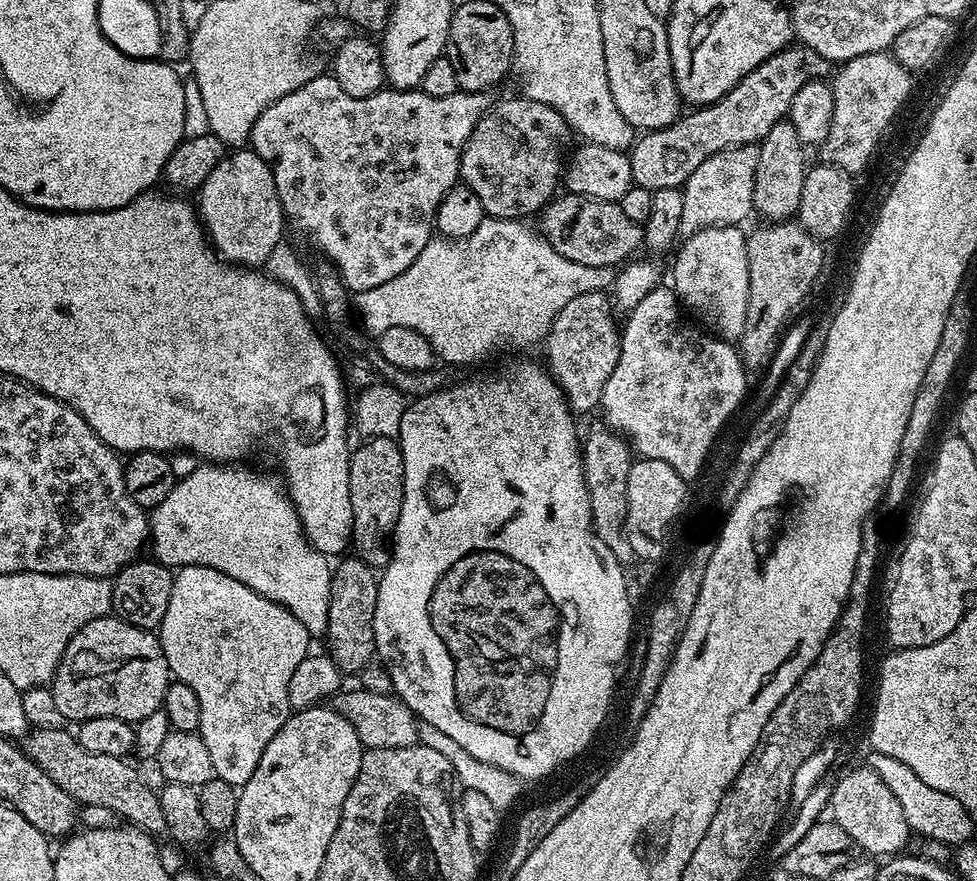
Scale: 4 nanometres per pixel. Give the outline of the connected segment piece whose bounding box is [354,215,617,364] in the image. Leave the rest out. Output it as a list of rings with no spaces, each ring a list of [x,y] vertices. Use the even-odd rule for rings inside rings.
[[[485,215],[478,230],[474,230],[474,234],[470,234],[466,238],[461,240],[433,238],[428,241],[422,254],[418,254],[418,258],[414,258],[414,262],[410,262],[410,266],[406,266],[406,270],[402,270],[402,274],[398,274],[398,278],[390,278],[390,282],[382,282],[382,286],[374,286],[374,290],[355,293],[355,311],[360,320],[368,316],[368,320],[364,324],[372,324],[372,334],[385,332],[394,326],[406,326],[406,330],[418,330],[418,334],[422,334],[422,338],[426,338],[430,342],[433,353],[439,359],[441,356],[448,364],[472,364],[475,360],[484,360],[487,356],[502,351],[503,348],[509,348],[512,352],[520,352],[523,348],[534,347],[536,343],[537,347],[547,337],[558,310],[562,310],[562,306],[566,306],[566,302],[578,298],[578,294],[604,292],[611,289],[616,279],[617,269],[615,267],[595,268],[594,266],[582,266],[582,262],[570,262],[566,258],[562,258],[562,254],[558,254],[558,250],[554,250],[554,246],[550,246],[548,239],[533,225],[532,228],[523,219],[503,220],[497,216]]]

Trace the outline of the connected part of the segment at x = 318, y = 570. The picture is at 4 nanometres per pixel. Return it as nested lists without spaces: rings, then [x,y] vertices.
[[[204,462],[199,466],[201,468],[194,469],[189,476],[181,475],[174,490],[162,498],[158,507],[151,509],[151,555],[173,570],[185,568],[188,564],[222,570],[222,574],[234,578],[234,582],[242,582],[242,586],[250,586],[250,590],[290,610],[290,614],[294,614],[294,618],[306,626],[309,637],[323,637],[328,631],[333,569],[328,568],[329,557],[308,541],[300,515],[288,499],[285,489],[272,480],[259,480],[250,469],[240,468],[244,466],[219,462]]]

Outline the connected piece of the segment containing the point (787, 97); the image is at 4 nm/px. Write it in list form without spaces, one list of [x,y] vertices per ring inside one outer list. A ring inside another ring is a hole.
[[[789,46],[782,49],[778,54],[766,58],[746,78],[742,78],[736,85],[725,94],[721,100],[713,104],[705,104],[697,107],[687,116],[681,115],[670,126],[654,128],[643,133],[644,136],[635,141],[630,149],[628,161],[632,171],[632,183],[637,188],[649,188],[652,192],[666,190],[667,188],[680,188],[714,154],[718,154],[727,148],[737,148],[743,144],[759,145],[760,141],[770,134],[770,130],[779,120],[785,119],[794,100],[794,94],[802,90],[812,80],[824,80],[830,72],[830,61],[819,56],[814,50],[803,46]]]

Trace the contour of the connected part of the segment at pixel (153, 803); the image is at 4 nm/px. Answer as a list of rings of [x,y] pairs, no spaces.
[[[66,728],[35,729],[23,737],[21,751],[25,753],[52,781],[66,790],[72,799],[91,808],[106,808],[120,814],[129,825],[140,828],[154,838],[168,833],[159,795],[140,778],[139,774],[121,756],[92,754],[77,742]]]

